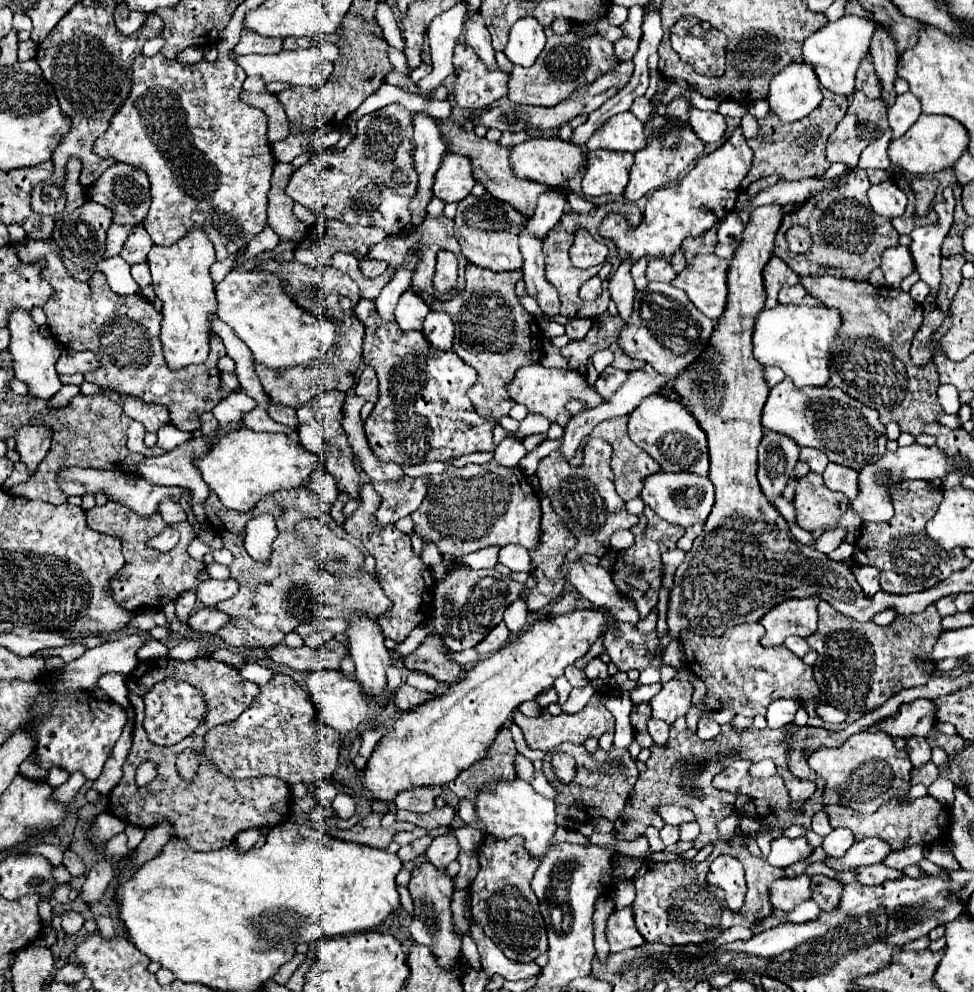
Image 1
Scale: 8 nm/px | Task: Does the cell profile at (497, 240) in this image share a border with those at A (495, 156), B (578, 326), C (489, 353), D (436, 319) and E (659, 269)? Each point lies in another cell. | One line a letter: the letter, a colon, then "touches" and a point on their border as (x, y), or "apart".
A: touches (507, 203)
B: apart
C: touches (493, 271)
D: apart
E: apart

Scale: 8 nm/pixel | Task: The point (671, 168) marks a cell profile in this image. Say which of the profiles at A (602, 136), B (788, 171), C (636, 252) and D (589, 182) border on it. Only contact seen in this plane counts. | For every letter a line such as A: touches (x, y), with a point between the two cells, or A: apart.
A: touches (646, 140)
B: apart
C: touches (675, 180)
D: touches (628, 176)

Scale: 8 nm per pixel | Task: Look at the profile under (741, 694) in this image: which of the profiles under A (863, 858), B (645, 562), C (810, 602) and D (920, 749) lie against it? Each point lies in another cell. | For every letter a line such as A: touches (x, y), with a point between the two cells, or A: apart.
A: apart
B: apart
C: touches (763, 635)
D: apart

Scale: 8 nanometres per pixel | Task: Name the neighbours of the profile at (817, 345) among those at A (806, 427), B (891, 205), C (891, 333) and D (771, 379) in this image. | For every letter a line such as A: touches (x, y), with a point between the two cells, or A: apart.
A: touches (803, 386)
B: apart
C: touches (833, 339)
D: touches (777, 368)

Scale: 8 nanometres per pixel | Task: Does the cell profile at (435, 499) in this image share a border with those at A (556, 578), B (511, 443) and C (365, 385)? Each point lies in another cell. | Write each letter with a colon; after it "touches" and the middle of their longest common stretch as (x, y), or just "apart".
A: touches (539, 522)
B: touches (503, 465)
C: apart

